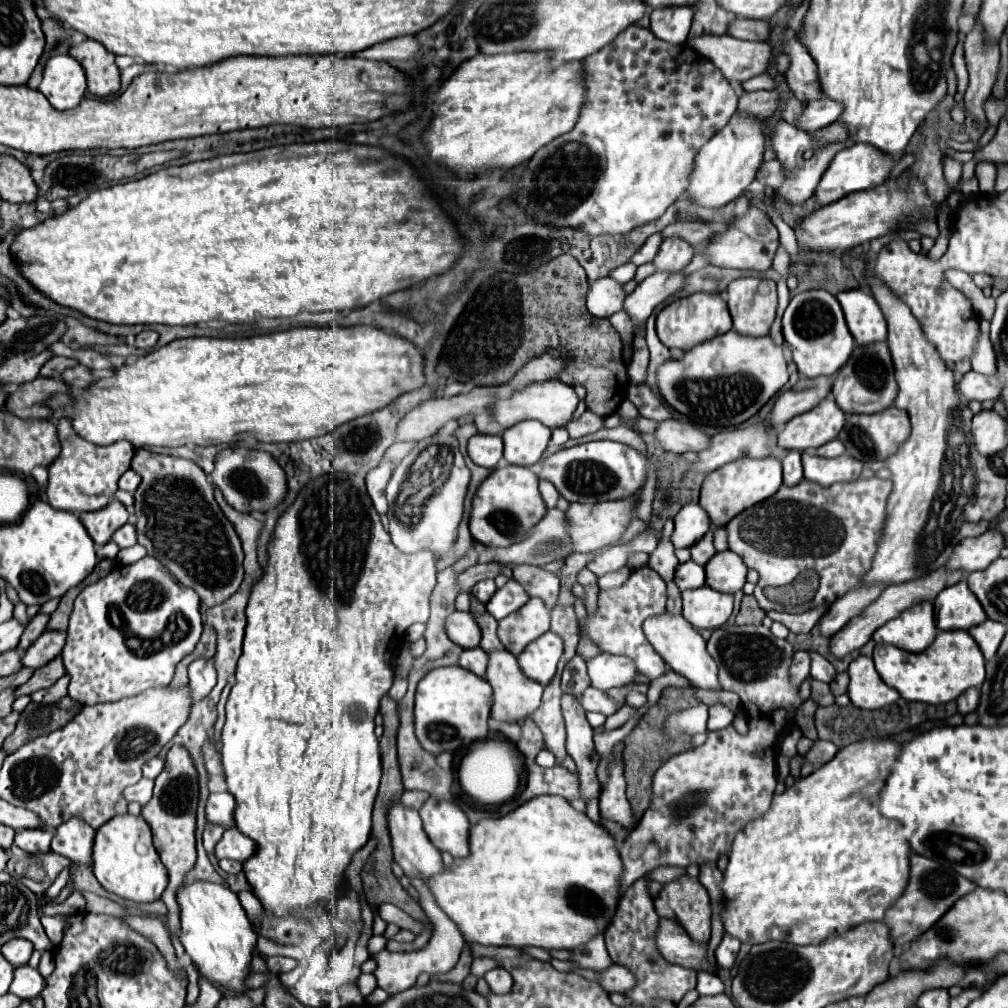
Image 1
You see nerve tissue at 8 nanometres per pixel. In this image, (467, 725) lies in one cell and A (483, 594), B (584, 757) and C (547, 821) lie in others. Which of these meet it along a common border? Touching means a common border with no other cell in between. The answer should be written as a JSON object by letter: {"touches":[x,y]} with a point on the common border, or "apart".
{"A":"apart","B":"apart","C":"apart"}

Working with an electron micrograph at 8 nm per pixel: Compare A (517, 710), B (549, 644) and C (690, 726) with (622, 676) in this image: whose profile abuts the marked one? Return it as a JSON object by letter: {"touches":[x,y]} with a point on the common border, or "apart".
{"A":"apart","B":"apart","C":"apart"}

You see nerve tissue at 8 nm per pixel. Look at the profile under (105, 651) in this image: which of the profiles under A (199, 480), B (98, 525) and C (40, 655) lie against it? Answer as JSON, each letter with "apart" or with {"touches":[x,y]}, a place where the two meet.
{"A":{"touches":[177,578]},"B":"apart","C":{"touches":[64,643]}}

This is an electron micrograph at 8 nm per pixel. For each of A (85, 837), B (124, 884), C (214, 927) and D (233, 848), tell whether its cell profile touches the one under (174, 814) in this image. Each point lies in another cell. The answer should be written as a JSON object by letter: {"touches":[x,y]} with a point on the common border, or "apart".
{"A":"apart","B":{"touches":[157,853]},"C":{"touches":[178,906]},"D":"apart"}

